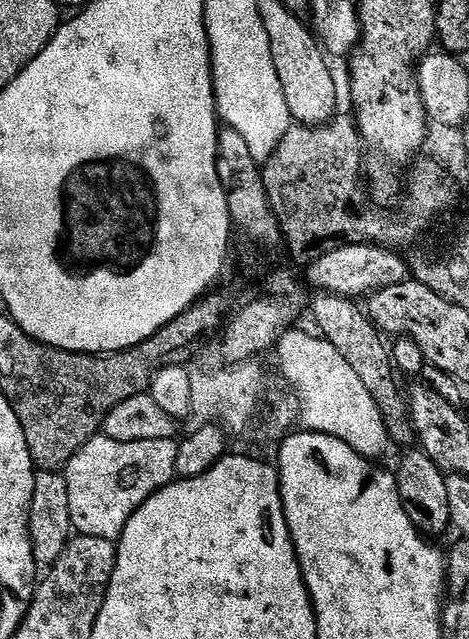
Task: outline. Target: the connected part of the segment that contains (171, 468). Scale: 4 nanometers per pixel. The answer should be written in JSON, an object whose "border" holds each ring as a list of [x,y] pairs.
{"border":[[[104,434],[88,440],[77,453],[69,459],[63,469],[67,482],[67,498],[71,502],[71,522],[73,528],[82,536],[94,536],[104,540],[118,541],[127,522],[150,496],[159,488],[174,483],[177,470],[178,445],[173,440],[144,440],[143,442],[119,442]]]}

